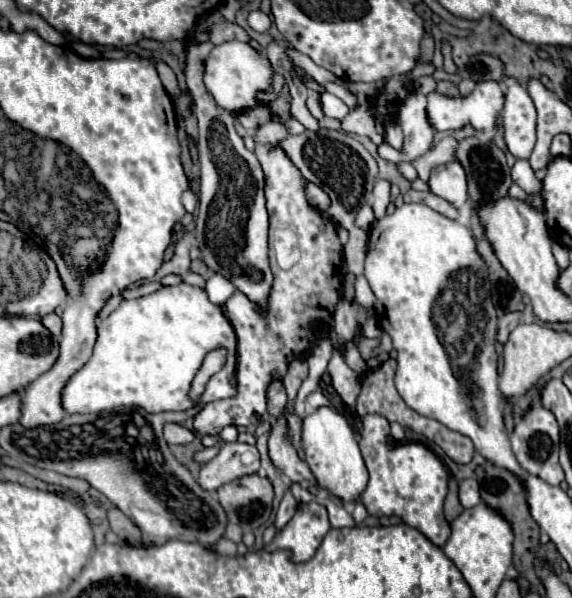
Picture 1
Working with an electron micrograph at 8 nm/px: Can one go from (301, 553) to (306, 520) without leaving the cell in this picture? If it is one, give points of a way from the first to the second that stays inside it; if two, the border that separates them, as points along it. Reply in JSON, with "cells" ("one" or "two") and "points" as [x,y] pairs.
{"cells":"one","points":[[297,525]]}

